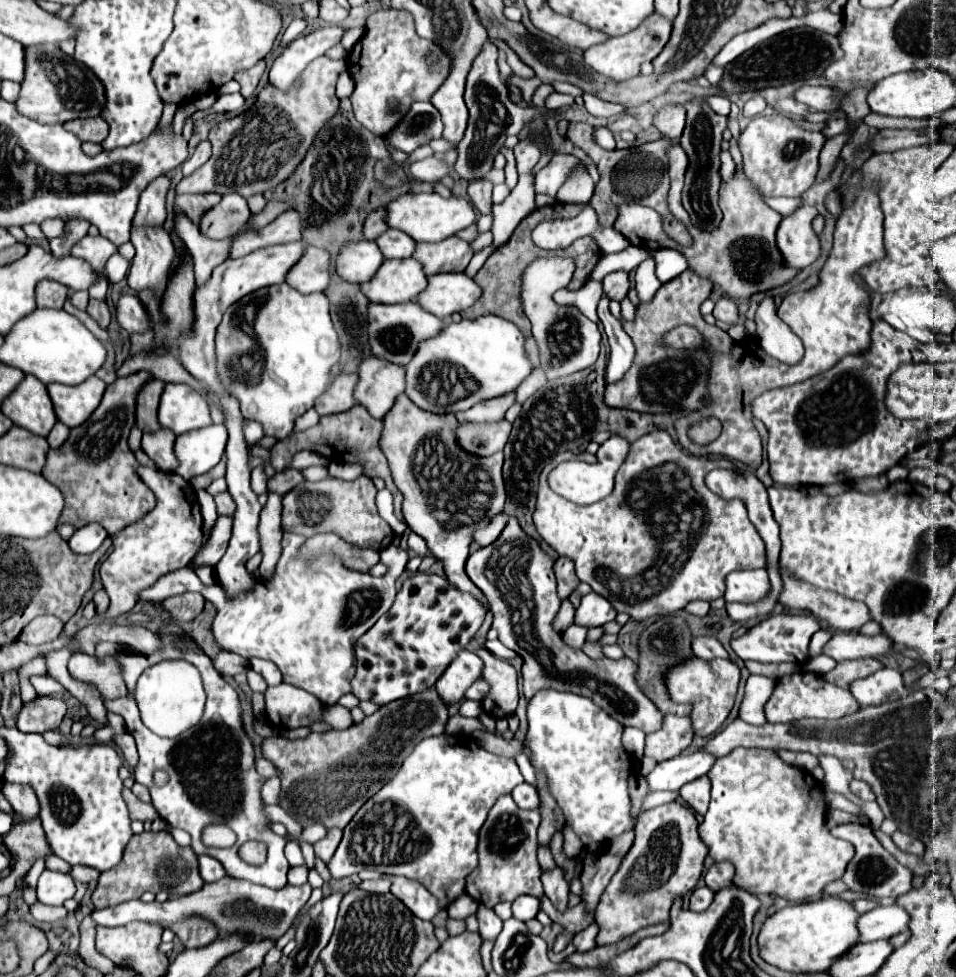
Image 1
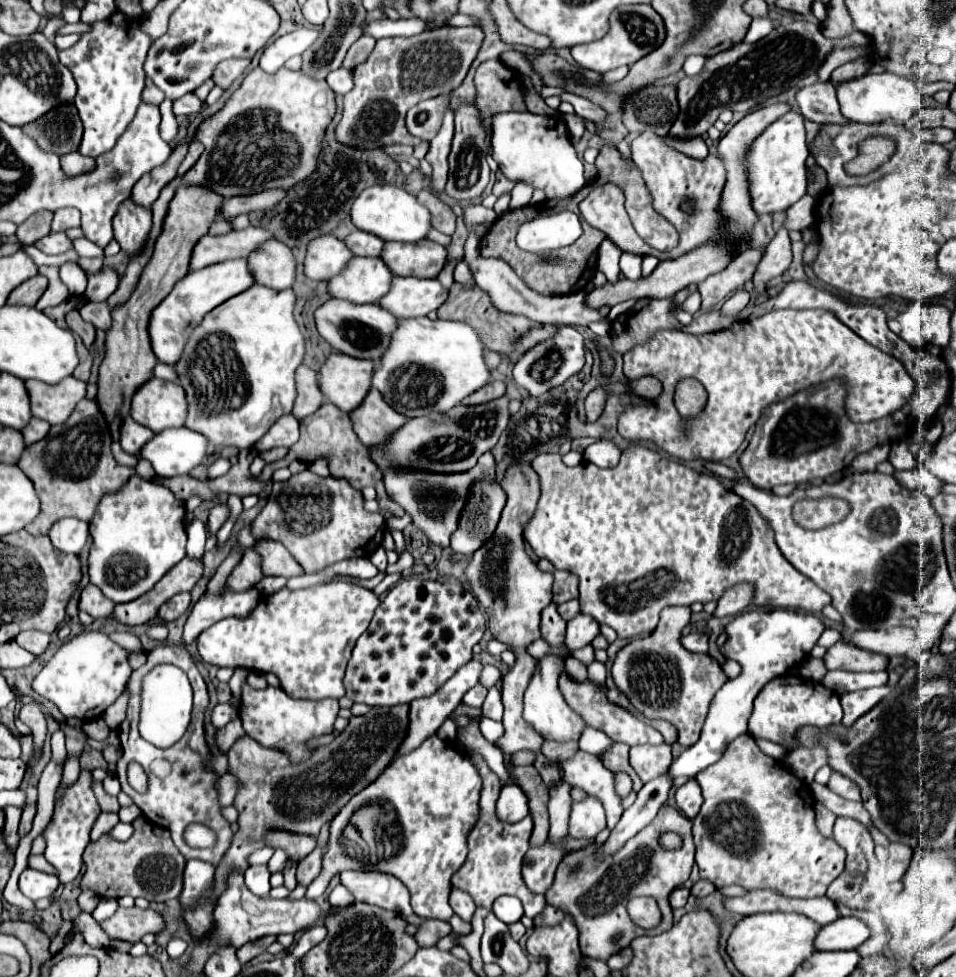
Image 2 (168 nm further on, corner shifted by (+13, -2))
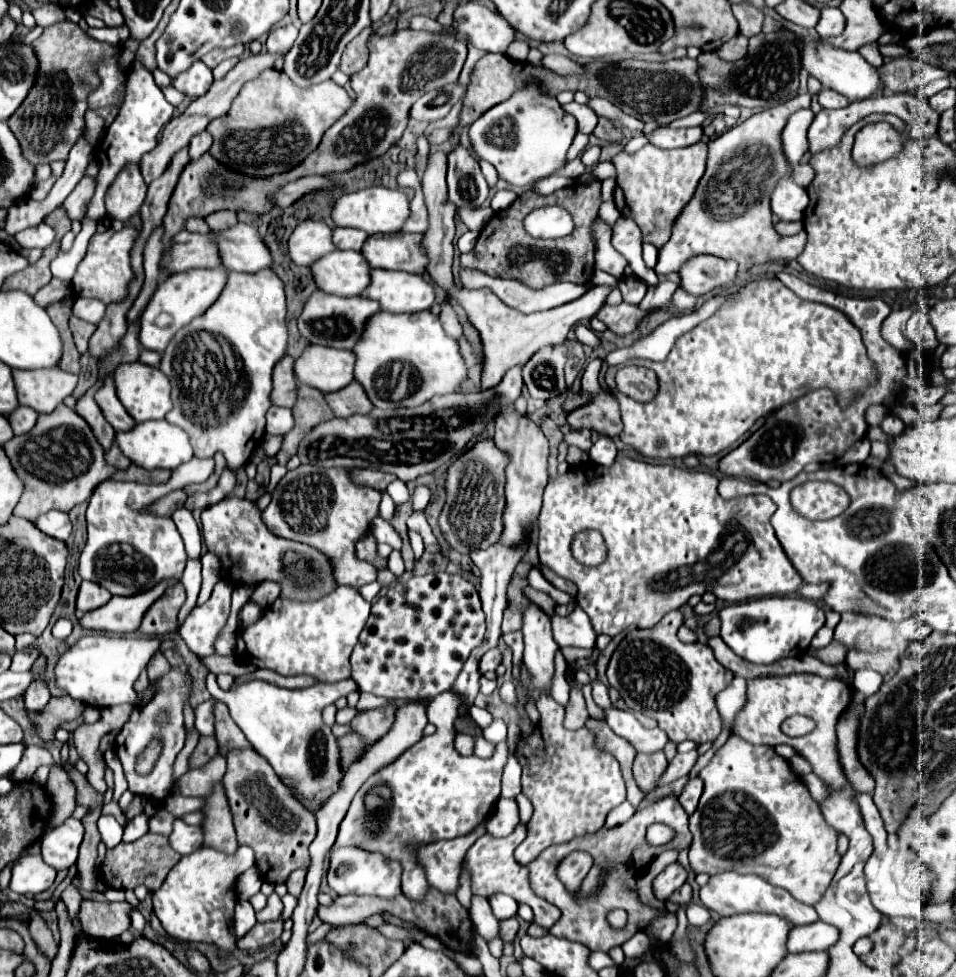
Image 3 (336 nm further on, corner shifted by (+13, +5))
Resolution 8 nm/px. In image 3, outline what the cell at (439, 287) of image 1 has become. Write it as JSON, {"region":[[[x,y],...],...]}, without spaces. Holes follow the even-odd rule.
{"region":[[[370,270],[370,286],[366,286],[362,298],[376,300],[384,312],[410,314],[432,306],[434,286],[418,274]]]}

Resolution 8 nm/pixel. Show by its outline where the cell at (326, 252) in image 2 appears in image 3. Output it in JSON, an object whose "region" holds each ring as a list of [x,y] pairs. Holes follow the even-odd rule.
{"region":[[[300,222],[288,238],[288,254],[298,266],[310,266],[314,260],[336,250],[332,244],[332,228],[326,222]]]}

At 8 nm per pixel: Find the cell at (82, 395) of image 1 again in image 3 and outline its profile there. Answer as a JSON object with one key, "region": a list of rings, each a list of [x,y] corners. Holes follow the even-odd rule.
{"region":[[[60,368],[46,370],[12,370],[18,390],[18,402],[36,412],[52,412],[76,388],[78,376]]]}

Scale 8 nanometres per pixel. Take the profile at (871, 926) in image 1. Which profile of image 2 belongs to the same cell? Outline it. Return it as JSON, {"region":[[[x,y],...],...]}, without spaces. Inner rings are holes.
{"region":[[[840,917],[840,919],[832,921],[830,925],[822,927],[814,945],[818,951],[858,949],[870,935],[872,935],[872,929],[862,919]]]}

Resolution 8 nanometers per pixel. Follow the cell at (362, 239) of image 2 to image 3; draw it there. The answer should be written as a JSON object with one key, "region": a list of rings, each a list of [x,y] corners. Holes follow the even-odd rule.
{"region":[[[334,228],[334,246],[342,250],[360,250],[364,240],[368,238],[366,232],[356,228]]]}

